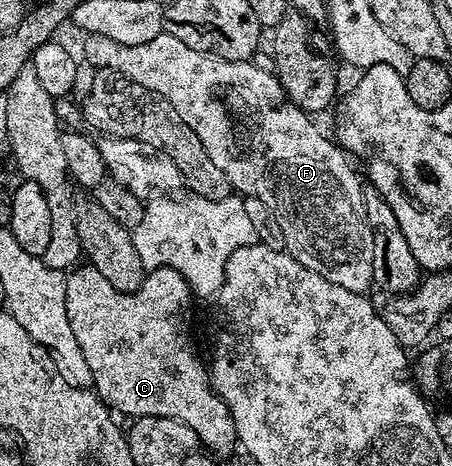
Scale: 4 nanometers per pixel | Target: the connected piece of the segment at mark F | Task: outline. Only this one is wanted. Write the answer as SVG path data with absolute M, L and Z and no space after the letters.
M167 31L161 32L145 45L116 44L111 38L90 34L86 35L84 39L86 39L85 52L83 52L84 60L91 62L92 66L95 66L99 70L112 69L127 79L134 80L140 86L149 90L154 97L160 98L165 104L167 102L173 107L173 112L177 115L174 117L180 123L186 124L195 134L195 138L199 138L203 150L207 150L207 158L211 158L211 162L215 162L215 166L219 166L219 170L223 170L223 174L229 179L229 187L234 193L240 194L245 198L250 198L249 196L257 196L260 192L273 192L273 220L277 223L278 230L281 231L282 242L280 241L280 243L283 245L284 251L288 252L290 256L294 256L303 266L307 266L307 270L311 270L315 274L327 278L327 282L331 282L335 286L343 286L343 290L365 294L370 291L368 288L372 289L374 287L373 229L370 228L365 217L365 207L363 206L363 196L361 194L363 182L360 182L352 166L349 165L351 163L350 157L330 137L329 141L313 125L314 117L310 113L304 112L302 108L295 106L289 101L288 96L286 96L283 90L283 86L268 67L265 67L266 69L260 68L259 65L253 64L254 62L250 62L249 60L224 60L222 56L210 56L207 52L191 50L187 46L183 46L183 42L179 42L179 38L175 38Z

